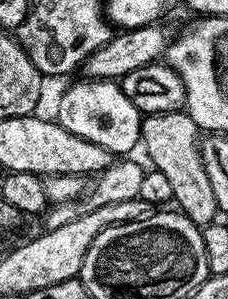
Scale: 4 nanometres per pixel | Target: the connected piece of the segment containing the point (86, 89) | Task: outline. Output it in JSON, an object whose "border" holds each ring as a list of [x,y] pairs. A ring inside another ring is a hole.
{"border":[[[79,78],[59,96],[59,116],[57,123],[69,134],[77,134],[77,138],[85,138],[89,142],[97,142],[97,146],[105,146],[112,154],[131,154],[140,147],[140,132],[144,117],[125,98],[122,87],[113,80],[93,80]]]}

